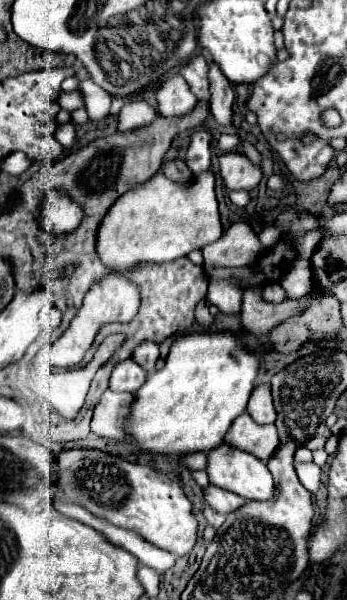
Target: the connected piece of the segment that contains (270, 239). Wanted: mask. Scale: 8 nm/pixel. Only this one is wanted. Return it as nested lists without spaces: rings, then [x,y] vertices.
[[[268,225],[258,233],[258,239],[260,239],[260,243],[266,245],[266,249],[270,249],[270,245],[274,245],[276,239],[280,239],[280,229],[276,229],[274,225]]]

